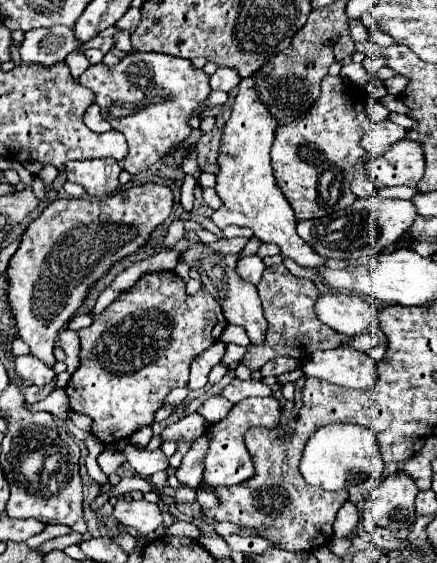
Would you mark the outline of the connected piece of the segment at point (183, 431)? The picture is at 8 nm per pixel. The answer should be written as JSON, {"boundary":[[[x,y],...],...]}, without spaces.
{"boundary":[[[194,412],[194,414],[188,414],[186,418],[178,420],[176,424],[168,424],[168,426],[162,430],[160,438],[162,438],[164,442],[166,442],[166,440],[174,440],[174,442],[184,440],[184,442],[192,444],[192,440],[196,440],[196,436],[200,436],[206,428],[208,428],[208,422],[206,422],[198,412]]]}

